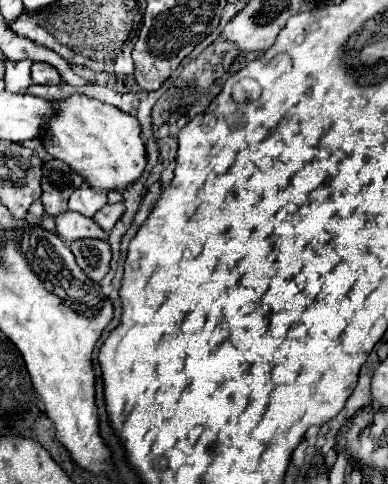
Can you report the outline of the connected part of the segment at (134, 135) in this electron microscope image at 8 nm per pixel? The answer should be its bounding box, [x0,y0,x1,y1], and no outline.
[41,94,145,192]

